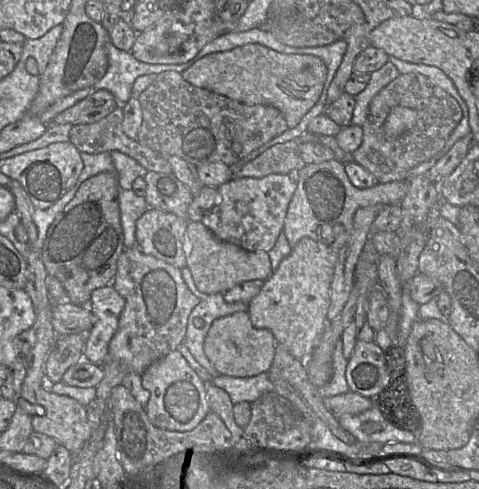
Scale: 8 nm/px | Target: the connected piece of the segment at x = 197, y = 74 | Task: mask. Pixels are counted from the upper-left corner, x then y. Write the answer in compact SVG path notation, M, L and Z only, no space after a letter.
M250 43L230 51L208 54L181 75L196 87L240 103L273 106L283 114L288 128L294 128L318 102L327 78L327 67L320 58L310 54L285 54Z

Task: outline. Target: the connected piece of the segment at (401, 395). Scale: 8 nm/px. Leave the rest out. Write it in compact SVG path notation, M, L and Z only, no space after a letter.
M391 345L385 351L385 360L390 382L374 399L375 404L394 425L417 434L421 417L408 389L404 345Z

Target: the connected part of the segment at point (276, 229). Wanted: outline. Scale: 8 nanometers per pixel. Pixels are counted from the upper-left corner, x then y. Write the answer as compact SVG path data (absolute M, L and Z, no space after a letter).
M270 174L262 178L238 177L217 188L217 204L201 223L218 239L244 250L269 252L283 231L289 203L297 183L287 174Z

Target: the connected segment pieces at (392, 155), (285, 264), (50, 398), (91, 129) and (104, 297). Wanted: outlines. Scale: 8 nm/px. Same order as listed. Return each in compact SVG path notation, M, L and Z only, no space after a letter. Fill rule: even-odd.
M420 73L400 74L391 83L381 89L371 100L366 120L362 126L362 143L352 154L353 160L369 171L377 183L402 181L408 172L421 163L435 157L445 146L448 138L462 119L462 110L455 98L444 91L436 83ZM395 107L406 107L417 111L419 118L416 124L396 139L387 138L384 131L384 122Z
M302 238L279 264L276 271L264 281L263 287L248 304L248 314L254 327L268 329L276 343L282 344L299 360L306 360L318 345L326 328L330 303L330 286L337 261L337 252L311 238Z
M48 384L37 390L36 403L34 431L54 438L73 455L79 452L93 433L86 406L69 396L55 394Z
M118 105L103 119L92 124L73 125L69 133L69 141L79 150L89 154L119 151L128 155L143 166L147 171L158 173L172 173L168 161L151 148L140 144L137 140L129 138L122 129L123 105Z
M112 284L92 291L89 310L96 322L85 341L83 359L95 365L104 364L110 340L118 329L119 317L124 307L125 299Z

